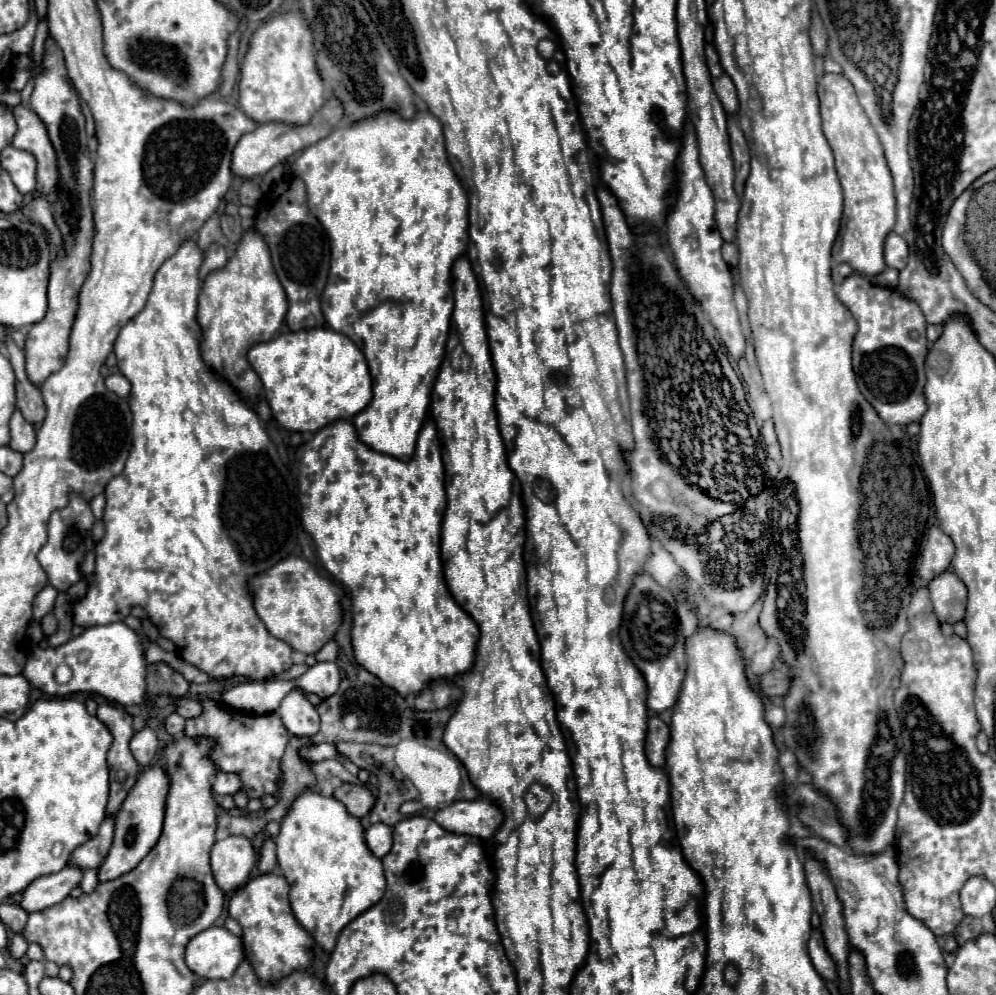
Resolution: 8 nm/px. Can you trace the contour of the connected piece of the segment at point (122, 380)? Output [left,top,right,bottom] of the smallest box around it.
[106,373,130,397]

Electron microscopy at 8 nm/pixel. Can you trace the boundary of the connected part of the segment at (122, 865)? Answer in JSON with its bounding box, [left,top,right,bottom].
[98,765,170,881]

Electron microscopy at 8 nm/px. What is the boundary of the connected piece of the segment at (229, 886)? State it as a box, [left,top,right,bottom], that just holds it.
[210,835,254,891]

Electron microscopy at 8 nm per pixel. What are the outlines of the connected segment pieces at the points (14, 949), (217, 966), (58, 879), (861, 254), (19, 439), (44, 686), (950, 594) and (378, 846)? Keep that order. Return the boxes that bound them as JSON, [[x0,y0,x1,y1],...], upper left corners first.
[[10,933,28,959],[186,927,242,979],[20,867,82,913],[818,73,896,277],[8,409,36,453],[22,623,144,705],[928,571,966,625],[366,823,392,857]]

